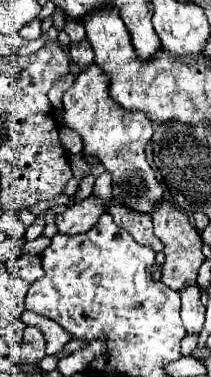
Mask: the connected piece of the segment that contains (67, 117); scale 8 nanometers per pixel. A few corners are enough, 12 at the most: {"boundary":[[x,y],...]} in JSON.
{"boundary":[[96,65],[62,101],[112,197],[150,215],[164,197],[146,161],[154,129],[120,113]]}

